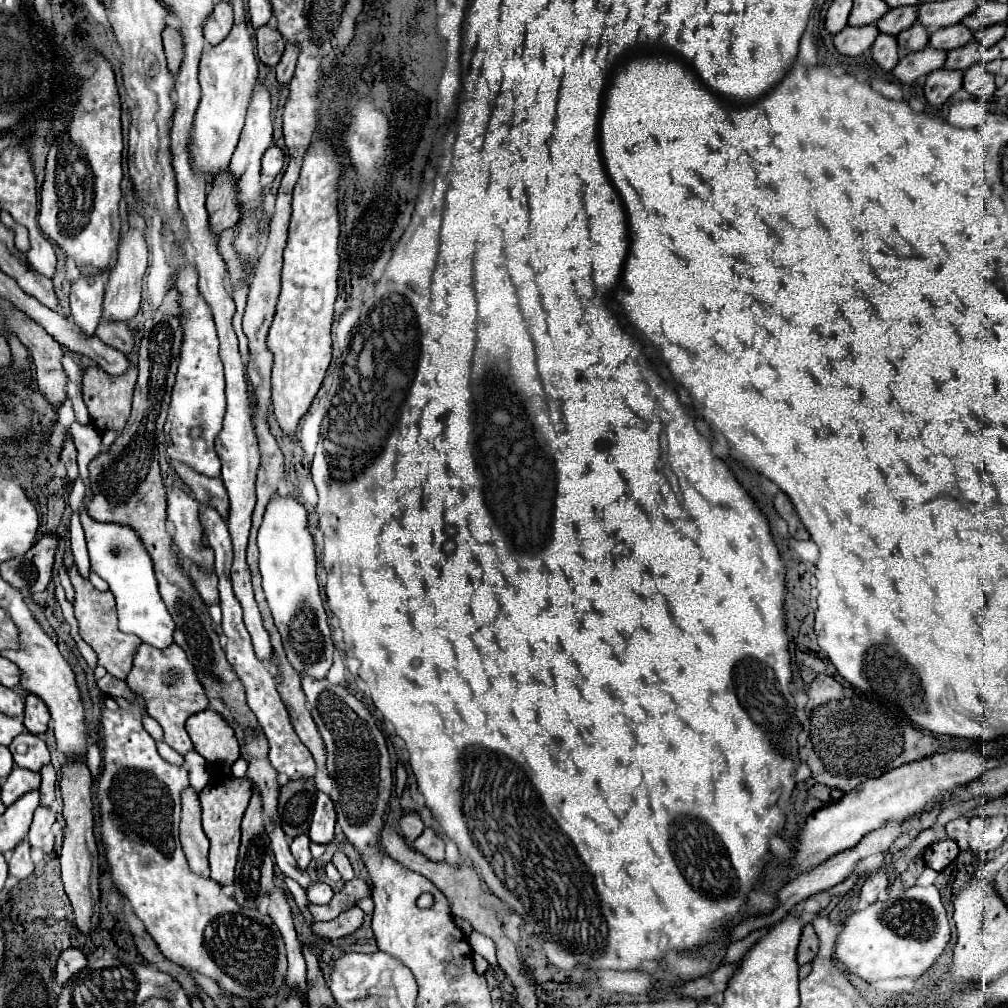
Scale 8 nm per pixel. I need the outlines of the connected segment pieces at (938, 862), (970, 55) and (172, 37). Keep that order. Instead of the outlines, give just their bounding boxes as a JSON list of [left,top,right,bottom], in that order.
[[923,839,959,871],[945,41,985,71],[163,27,183,75]]

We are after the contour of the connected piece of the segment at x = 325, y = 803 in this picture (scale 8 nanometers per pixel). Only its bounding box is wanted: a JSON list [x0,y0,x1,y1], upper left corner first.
[309,793,335,843]

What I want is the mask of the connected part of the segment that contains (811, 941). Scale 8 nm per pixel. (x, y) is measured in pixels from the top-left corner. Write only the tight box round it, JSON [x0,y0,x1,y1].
[797,923,819,965]

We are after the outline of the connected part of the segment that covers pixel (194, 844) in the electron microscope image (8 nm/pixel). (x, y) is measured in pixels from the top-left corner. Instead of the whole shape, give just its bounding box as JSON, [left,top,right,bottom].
[179,785,209,875]

